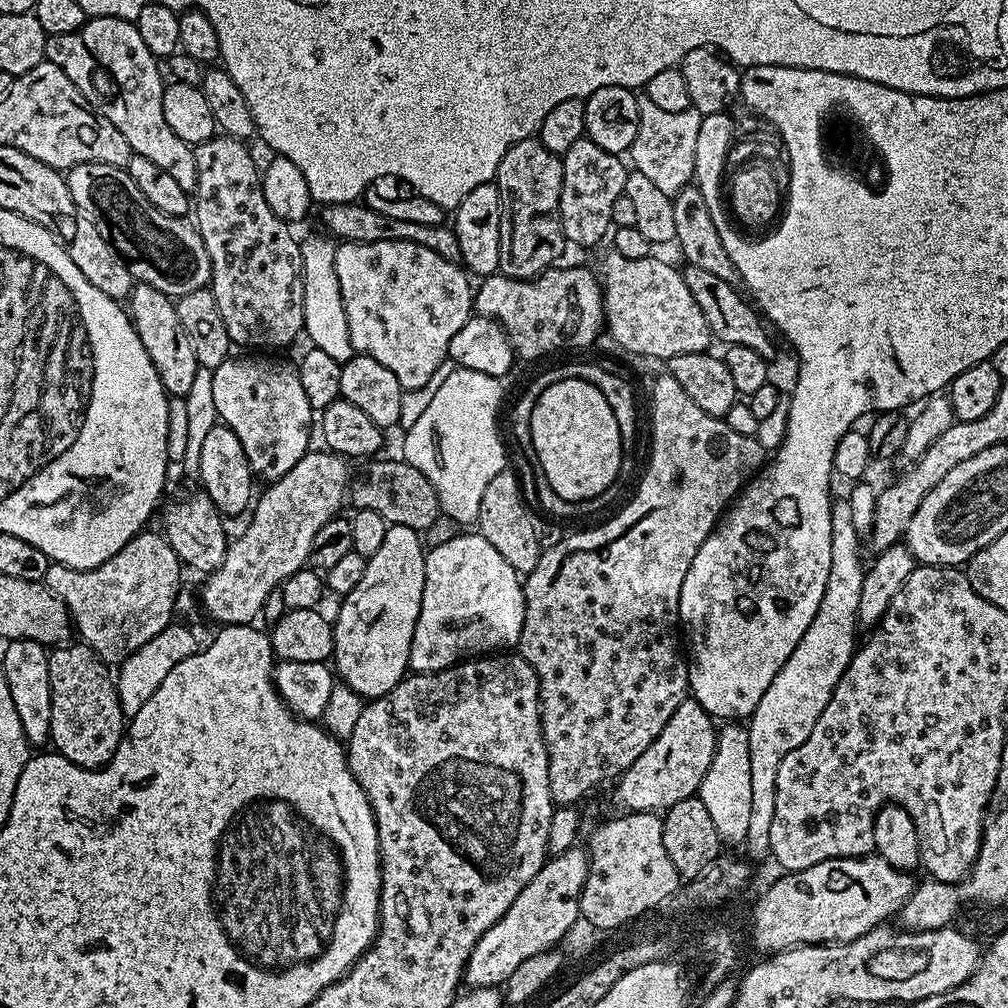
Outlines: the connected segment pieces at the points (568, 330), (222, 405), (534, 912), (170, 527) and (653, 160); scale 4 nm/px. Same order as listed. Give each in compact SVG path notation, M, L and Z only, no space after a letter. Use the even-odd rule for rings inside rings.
M547 268L534 280L515 280L503 274L483 277L474 288L475 315L496 320L512 343L512 351L524 360L536 360L539 356L548 356L559 348L588 348L600 332L605 331L604 293L597 277L588 268Z
M231 357L222 366L213 369L212 398L218 418L228 428L238 434L242 448L246 451L253 473L264 482L272 483L286 474L309 451L310 428L314 426L314 409L302 387L299 369L280 360L268 358L235 358Z
M577 846L545 859L544 865L538 870L538 874L534 874L534 878L530 878L530 882L522 890L522 894L518 894L518 898L514 898L514 902L510 902L510 910L506 910L506 914L502 914L502 918L498 922L494 922L494 926L490 926L490 930L486 930L486 934L482 934L482 938L478 938L464 967L463 983L469 989L504 986L514 970L522 965L522 962L526 962L528 958L534 958L535 955L542 954L548 949L555 949L563 941L570 926L581 917L580 899L587 877L588 853L583 847Z
M196 490L189 494L185 500L176 500L173 504L165 503L162 508L164 512L164 528L162 535L170 542L174 554L178 554L181 565L185 569L193 568L196 572L210 574L222 566L222 560L226 558L226 550L230 543L230 535L224 529L225 517L216 509L216 503L211 500L203 490Z
M641 95L638 99L638 134L630 149L631 167L650 178L664 198L675 196L693 183L701 119L700 113L693 107L673 114L654 106L648 96Z

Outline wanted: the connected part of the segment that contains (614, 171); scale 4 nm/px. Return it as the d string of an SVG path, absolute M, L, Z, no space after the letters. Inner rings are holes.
M581 138L570 146L570 150L562 153L564 169L562 170L562 194L560 195L560 227L564 229L565 241L581 244L584 248L592 248L613 227L612 211L618 197L625 195L624 184L627 182L629 169L615 152L602 150L594 141Z

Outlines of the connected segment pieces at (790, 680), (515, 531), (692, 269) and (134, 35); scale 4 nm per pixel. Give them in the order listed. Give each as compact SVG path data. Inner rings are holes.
M846 498L832 501L830 514L830 574L826 578L826 590L822 602L818 602L818 614L806 626L806 634L794 646L790 658L774 674L774 682L766 686L762 702L746 721L750 742L750 827L746 830L743 847L753 861L768 860L770 856L770 826L774 823L774 794L778 782L778 766L782 758L790 754L814 730L814 722L822 718L838 678L846 670L857 650L858 602L862 602L862 582L866 571L865 561L860 561L862 536L856 532ZM756 859L756 860L755 860Z
M511 470L499 472L486 486L486 491L482 493L482 510L478 510L478 518L475 527L510 566L521 574L526 574L538 566L540 553L544 551L545 541L540 541L540 520L532 513L530 505L524 501L524 492L520 489L520 480Z
M688 264L683 269L683 274L690 294L694 294L694 300L698 302L698 308L702 310L702 314L706 318L708 329L712 331L713 337L719 343L721 340L721 345L747 346L750 350L758 350L758 354L762 354L764 360L771 361L773 359L772 355L776 352L775 346L772 345L773 333L766 327L761 313L743 295L740 297L736 293L737 285L722 282L722 278L693 264Z
M93 16L70 34L49 36L44 54L47 63L61 68L101 116L114 122L135 155L150 158L150 162L162 166L182 190L195 193L198 178L196 153L193 145L182 142L182 138L170 130L166 118L162 118L166 80L160 77L161 65L157 57L146 50L146 42L142 42L142 34L138 34L133 21Z

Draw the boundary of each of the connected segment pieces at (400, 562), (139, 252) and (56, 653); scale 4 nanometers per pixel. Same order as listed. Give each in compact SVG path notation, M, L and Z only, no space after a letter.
M391 525L386 530L386 539L378 554L367 557L368 565L366 574L362 574L362 582L358 582L358 586L354 586L354 590L350 590L350 594L339 601L340 609L334 615L332 626L334 672L359 696L375 698L394 690L394 686L398 686L398 682L409 671L410 642L414 638L414 626L418 622L418 610L422 606L425 555L426 548L421 533L410 530L410 526Z
M86 162L67 169L66 179L74 206L118 250L133 281L154 286L154 290L162 290L162 294L173 298L211 285L210 258L195 223L182 216L162 214L162 210L150 206L127 170Z
M69 642L53 647L48 653L50 670L50 744L60 755L83 768L101 768L114 758L124 737L126 717L116 689L116 681L108 672L109 665L83 642Z

